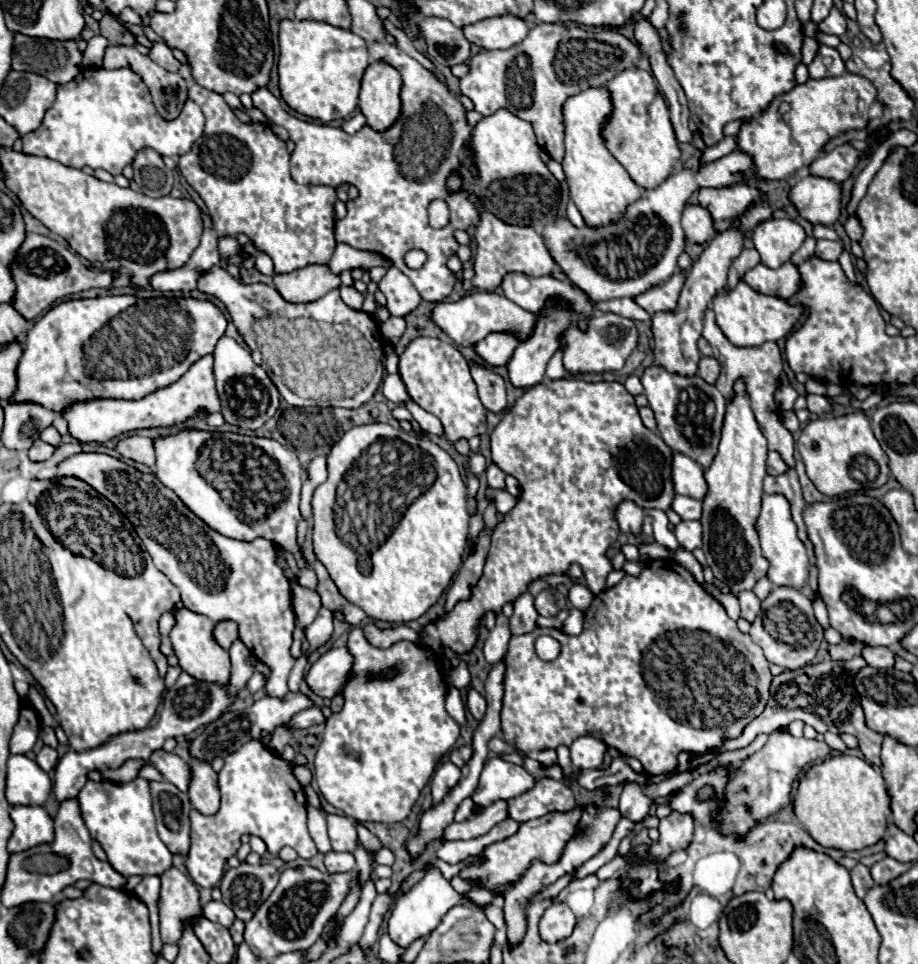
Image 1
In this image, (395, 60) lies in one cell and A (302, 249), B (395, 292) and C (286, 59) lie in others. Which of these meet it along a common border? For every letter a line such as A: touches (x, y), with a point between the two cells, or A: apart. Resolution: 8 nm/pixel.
A: touches (301, 183)
B: touches (409, 280)
C: touches (368, 52)

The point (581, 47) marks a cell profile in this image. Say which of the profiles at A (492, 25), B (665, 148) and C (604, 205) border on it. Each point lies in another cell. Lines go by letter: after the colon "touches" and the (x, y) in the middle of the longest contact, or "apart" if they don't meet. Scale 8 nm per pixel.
A: touches (507, 48)
B: touches (619, 72)
C: touches (562, 116)

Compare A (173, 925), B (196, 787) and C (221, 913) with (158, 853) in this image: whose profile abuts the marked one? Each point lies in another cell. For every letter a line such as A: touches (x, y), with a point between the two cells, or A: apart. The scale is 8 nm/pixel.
A: touches (165, 870)
B: apart
C: apart

